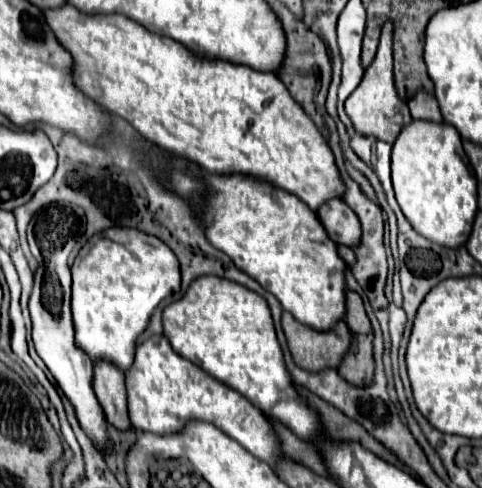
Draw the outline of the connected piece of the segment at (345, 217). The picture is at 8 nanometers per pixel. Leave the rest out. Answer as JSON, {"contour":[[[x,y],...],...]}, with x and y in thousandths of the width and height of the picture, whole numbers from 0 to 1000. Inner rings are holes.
{"contour":[[[691,408],[691,412],[674,416],[658,441],[662,441],[674,473],[683,477],[683,486],[691,486],[695,498],[720,502],[732,510],[732,502],[741,502],[741,494],[749,494],[749,457],[745,457],[741,441],[732,436],[732,428],[724,428],[724,420],[716,420],[716,412]]]}

